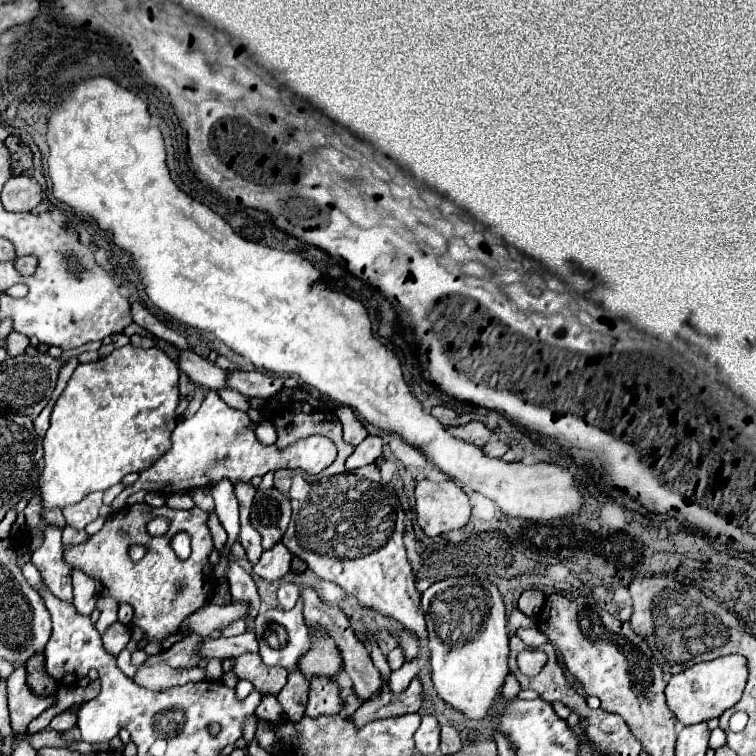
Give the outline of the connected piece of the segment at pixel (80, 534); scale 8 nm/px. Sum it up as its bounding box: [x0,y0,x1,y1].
[63,526,89,548]

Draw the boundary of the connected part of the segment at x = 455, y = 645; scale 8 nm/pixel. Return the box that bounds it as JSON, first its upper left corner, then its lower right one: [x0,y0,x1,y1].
[421,578,509,720]

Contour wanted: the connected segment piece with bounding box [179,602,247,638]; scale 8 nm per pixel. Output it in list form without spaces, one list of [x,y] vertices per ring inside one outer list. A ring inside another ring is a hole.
[[[231,602],[227,606],[205,604],[203,608],[199,608],[181,622],[179,632],[207,638],[213,630],[223,630],[229,622],[237,618],[245,618],[245,612],[247,612],[247,604],[243,602]]]

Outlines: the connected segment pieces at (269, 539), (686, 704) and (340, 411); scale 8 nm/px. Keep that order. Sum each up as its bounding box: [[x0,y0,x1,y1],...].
[[249,488,291,550],[665,656,747,726],[335,406,369,446]]

